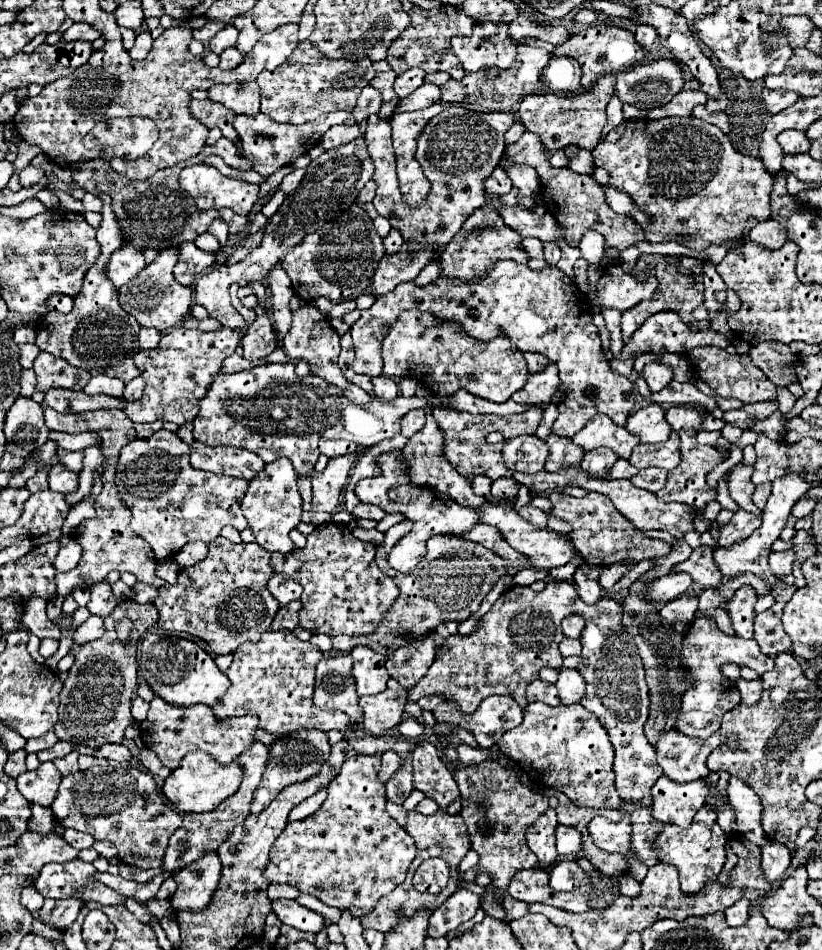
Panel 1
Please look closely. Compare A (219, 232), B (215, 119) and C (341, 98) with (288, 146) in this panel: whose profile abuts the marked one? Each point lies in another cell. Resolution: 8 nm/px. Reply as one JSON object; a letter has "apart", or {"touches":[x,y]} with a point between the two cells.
{"A":"apart","B":{"touches":[235,128]},"C":{"touches":[304,122]}}

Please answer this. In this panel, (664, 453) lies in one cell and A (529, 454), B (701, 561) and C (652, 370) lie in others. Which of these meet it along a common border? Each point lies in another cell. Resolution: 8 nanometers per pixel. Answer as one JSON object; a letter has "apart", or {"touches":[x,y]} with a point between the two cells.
{"A":"apart","B":"apart","C":"apart"}

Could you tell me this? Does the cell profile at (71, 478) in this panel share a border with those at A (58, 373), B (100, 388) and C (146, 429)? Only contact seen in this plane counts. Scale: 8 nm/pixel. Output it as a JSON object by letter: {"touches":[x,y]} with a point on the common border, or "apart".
{"A":"apart","B":"apart","C":"apart"}

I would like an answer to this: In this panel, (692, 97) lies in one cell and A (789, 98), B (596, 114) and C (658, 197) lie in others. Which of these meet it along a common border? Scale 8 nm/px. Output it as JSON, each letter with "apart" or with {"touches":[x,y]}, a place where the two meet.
{"A":"apart","B":"apart","C":{"touches":[668,116]}}

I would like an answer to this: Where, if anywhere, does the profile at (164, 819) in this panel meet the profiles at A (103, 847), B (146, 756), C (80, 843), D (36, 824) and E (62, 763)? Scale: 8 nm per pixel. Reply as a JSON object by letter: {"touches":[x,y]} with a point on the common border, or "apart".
{"A":{"touches":[110,842]},"B":{"touches":[148,771]},"C":{"touches":[81,832]},"D":{"touches":[53,814]},"E":{"touches":[71,773]}}

